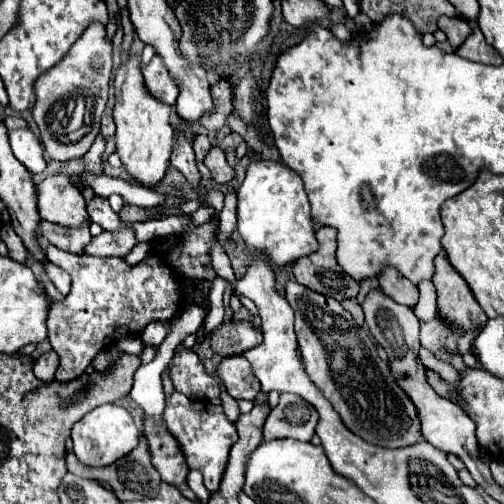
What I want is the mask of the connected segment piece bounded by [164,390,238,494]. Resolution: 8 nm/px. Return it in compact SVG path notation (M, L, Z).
M174 390L170 396L166 396L164 420L166 420L166 426L172 430L172 434L176 436L176 440L180 442L180 448L186 456L188 466L202 472L204 486L210 494L218 492L220 480L224 474L224 466L228 464L230 448L238 440L236 426L232 422L228 422L222 406L210 404L204 400L192 400Z

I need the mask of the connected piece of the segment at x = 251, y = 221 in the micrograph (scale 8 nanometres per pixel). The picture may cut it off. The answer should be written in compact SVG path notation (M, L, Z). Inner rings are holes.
M254 160L248 166L237 196L237 230L240 230L240 238L254 250L254 254L264 254L276 268L282 268L318 250L310 204L304 194L302 180L286 164Z

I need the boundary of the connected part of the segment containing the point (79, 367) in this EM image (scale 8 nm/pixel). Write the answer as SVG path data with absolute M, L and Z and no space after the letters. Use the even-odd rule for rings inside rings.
M170 236L166 246L162 246L162 254L158 252L158 246L154 246L154 252L136 266L128 266L121 257L76 256L58 250L56 246L46 248L48 260L72 276L70 294L64 300L54 302L48 314L48 340L60 356L60 366L54 376L56 382L66 384L82 376L92 358L104 348L104 340L118 342L124 336L138 336L154 320L172 320L178 312L180 296L178 282L172 268L166 264L164 250L174 244L174 236Z

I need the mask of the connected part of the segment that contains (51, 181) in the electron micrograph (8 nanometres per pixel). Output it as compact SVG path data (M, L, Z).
M64 174L50 176L40 184L38 212L42 220L68 228L80 228L88 222L84 196L78 188L70 186Z

